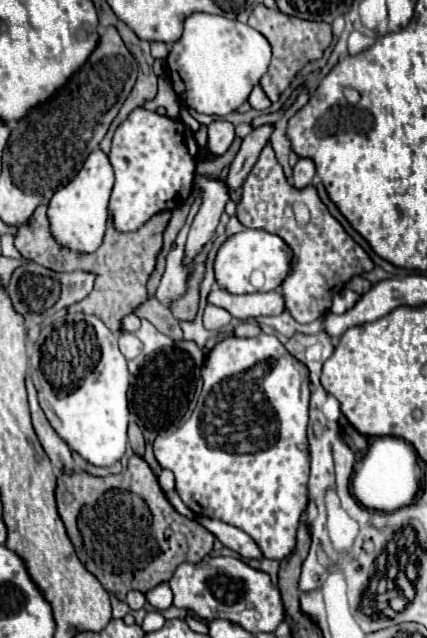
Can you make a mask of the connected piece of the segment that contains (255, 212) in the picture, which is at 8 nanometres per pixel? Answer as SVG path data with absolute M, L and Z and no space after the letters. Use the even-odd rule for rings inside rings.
M271 146L263 148L251 174L241 186L241 196L237 200L237 218L245 228L259 228L277 234L293 250L289 274L285 276L281 290L287 312L301 324L321 318L331 308L333 294L337 294L351 276L365 274L373 268L367 252L329 214L315 186L295 188L287 182L283 166L277 162ZM295 202L303 202L309 208L311 218L305 226L299 226L295 220Z

